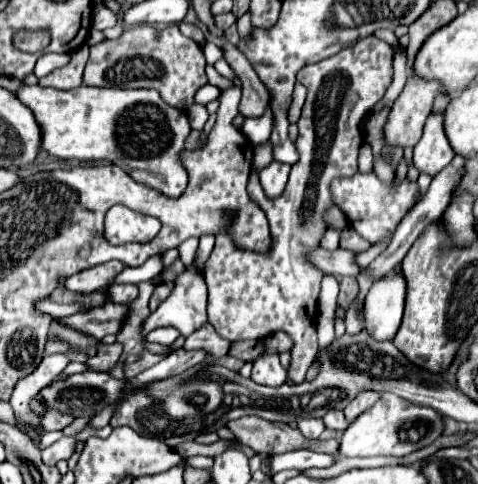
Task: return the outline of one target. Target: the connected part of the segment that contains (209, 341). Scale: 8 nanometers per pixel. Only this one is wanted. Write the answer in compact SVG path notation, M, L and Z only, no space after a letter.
M209 323L203 325L203 329L197 329L191 337L187 337L187 339L185 339L185 345L183 345L185 351L203 349L203 351L207 353L207 361L203 361L205 365L211 365L211 363L217 361L219 357L227 355L227 353L229 353L229 347L231 347L231 343L229 343L227 339L219 337Z

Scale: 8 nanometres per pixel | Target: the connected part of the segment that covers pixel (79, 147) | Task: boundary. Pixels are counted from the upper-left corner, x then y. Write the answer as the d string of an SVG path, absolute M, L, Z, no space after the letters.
M25 85L25 87L21 87L15 95L33 111L35 119L39 121L39 125L41 125L41 129L43 129L43 149L49 151L51 155L55 155L55 157L59 157L59 159L109 161L109 163L115 163L115 165L119 165L121 169L125 169L127 173L131 173L133 177L137 177L137 181L143 181L143 183L147 183L147 185L151 185L151 187L155 187L155 189L159 189L159 191L163 191L163 193L167 193L167 195L171 195L171 197L179 197L179 195L185 191L189 177L187 177L187 171L185 171L185 167L183 167L181 153L185 151L185 139L187 139L189 133L191 133L191 125L189 125L187 113L181 111L181 109L175 109L175 107L167 105L167 103L159 97L159 93L157 93L155 89L99 89L99 87L81 85L81 87L77 87L77 89L59 91L59 89L51 89L51 87L39 87L39 85L29 87L29 85Z

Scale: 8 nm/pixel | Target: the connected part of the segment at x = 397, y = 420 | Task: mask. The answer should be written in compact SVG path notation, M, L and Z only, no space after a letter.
M381 393L381 399L363 411L341 435L339 457L377 457L395 455L403 457L417 449L431 445L443 433L443 417L427 407L415 407L393 393Z

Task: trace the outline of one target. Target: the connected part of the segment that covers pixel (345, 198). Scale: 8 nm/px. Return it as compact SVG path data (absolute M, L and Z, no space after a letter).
M374 170L371 173L355 173L353 177L335 181L335 185L331 185L331 193L335 197L337 207L347 215L349 225L363 235L367 241L371 241L371 245L387 235L391 235L397 227L397 223L405 217L407 207L411 207L415 203L417 197L417 183L409 183L403 181L399 187L391 187L391 183L381 183L375 177Z

